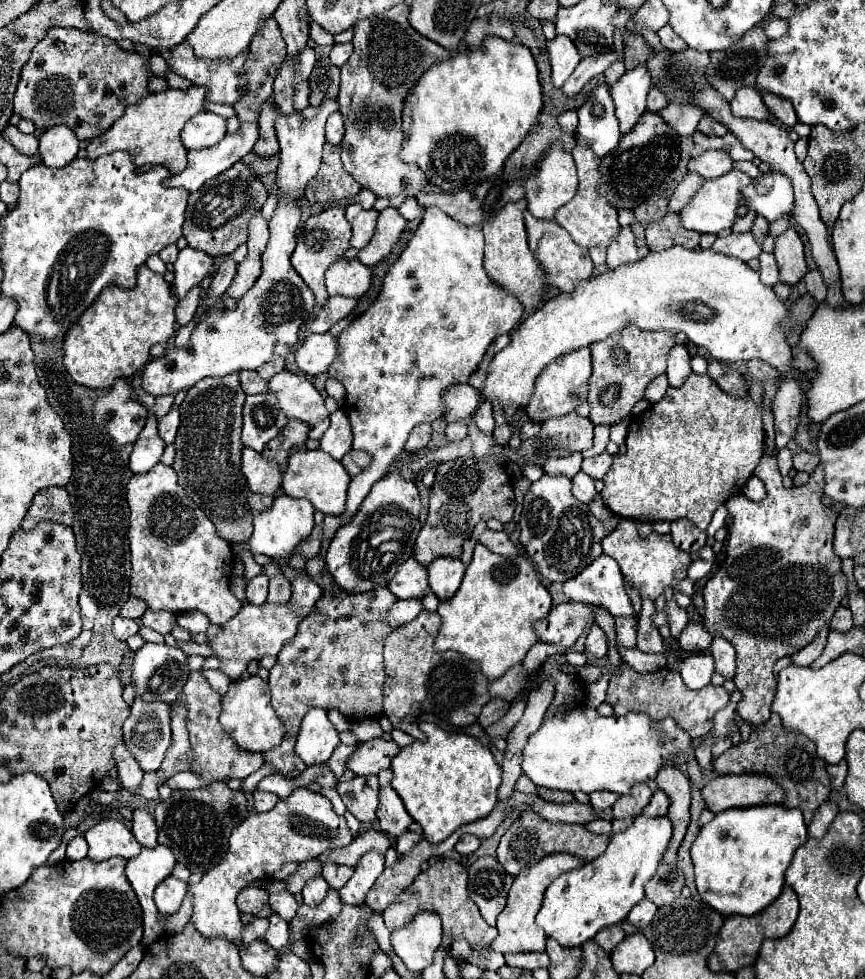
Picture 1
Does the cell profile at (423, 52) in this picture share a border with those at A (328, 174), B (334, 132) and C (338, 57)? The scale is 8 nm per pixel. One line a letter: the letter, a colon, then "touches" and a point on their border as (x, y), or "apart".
A: touches (347, 170)
B: touches (343, 124)
C: touches (349, 55)

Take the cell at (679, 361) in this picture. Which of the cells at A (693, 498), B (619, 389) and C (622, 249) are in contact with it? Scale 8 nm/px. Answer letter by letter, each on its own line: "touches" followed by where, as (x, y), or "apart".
A: touches (682, 384)
B: touches (667, 355)
C: apart

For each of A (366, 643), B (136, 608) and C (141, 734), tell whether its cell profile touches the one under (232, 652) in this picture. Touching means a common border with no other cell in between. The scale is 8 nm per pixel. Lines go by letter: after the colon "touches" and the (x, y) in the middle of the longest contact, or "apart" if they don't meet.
A: touches (291, 637)
B: apart
C: apart

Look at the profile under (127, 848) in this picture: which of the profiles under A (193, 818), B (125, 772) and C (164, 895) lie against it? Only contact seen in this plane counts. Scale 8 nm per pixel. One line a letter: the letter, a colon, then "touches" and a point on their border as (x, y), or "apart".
A: apart
B: apart
C: apart

